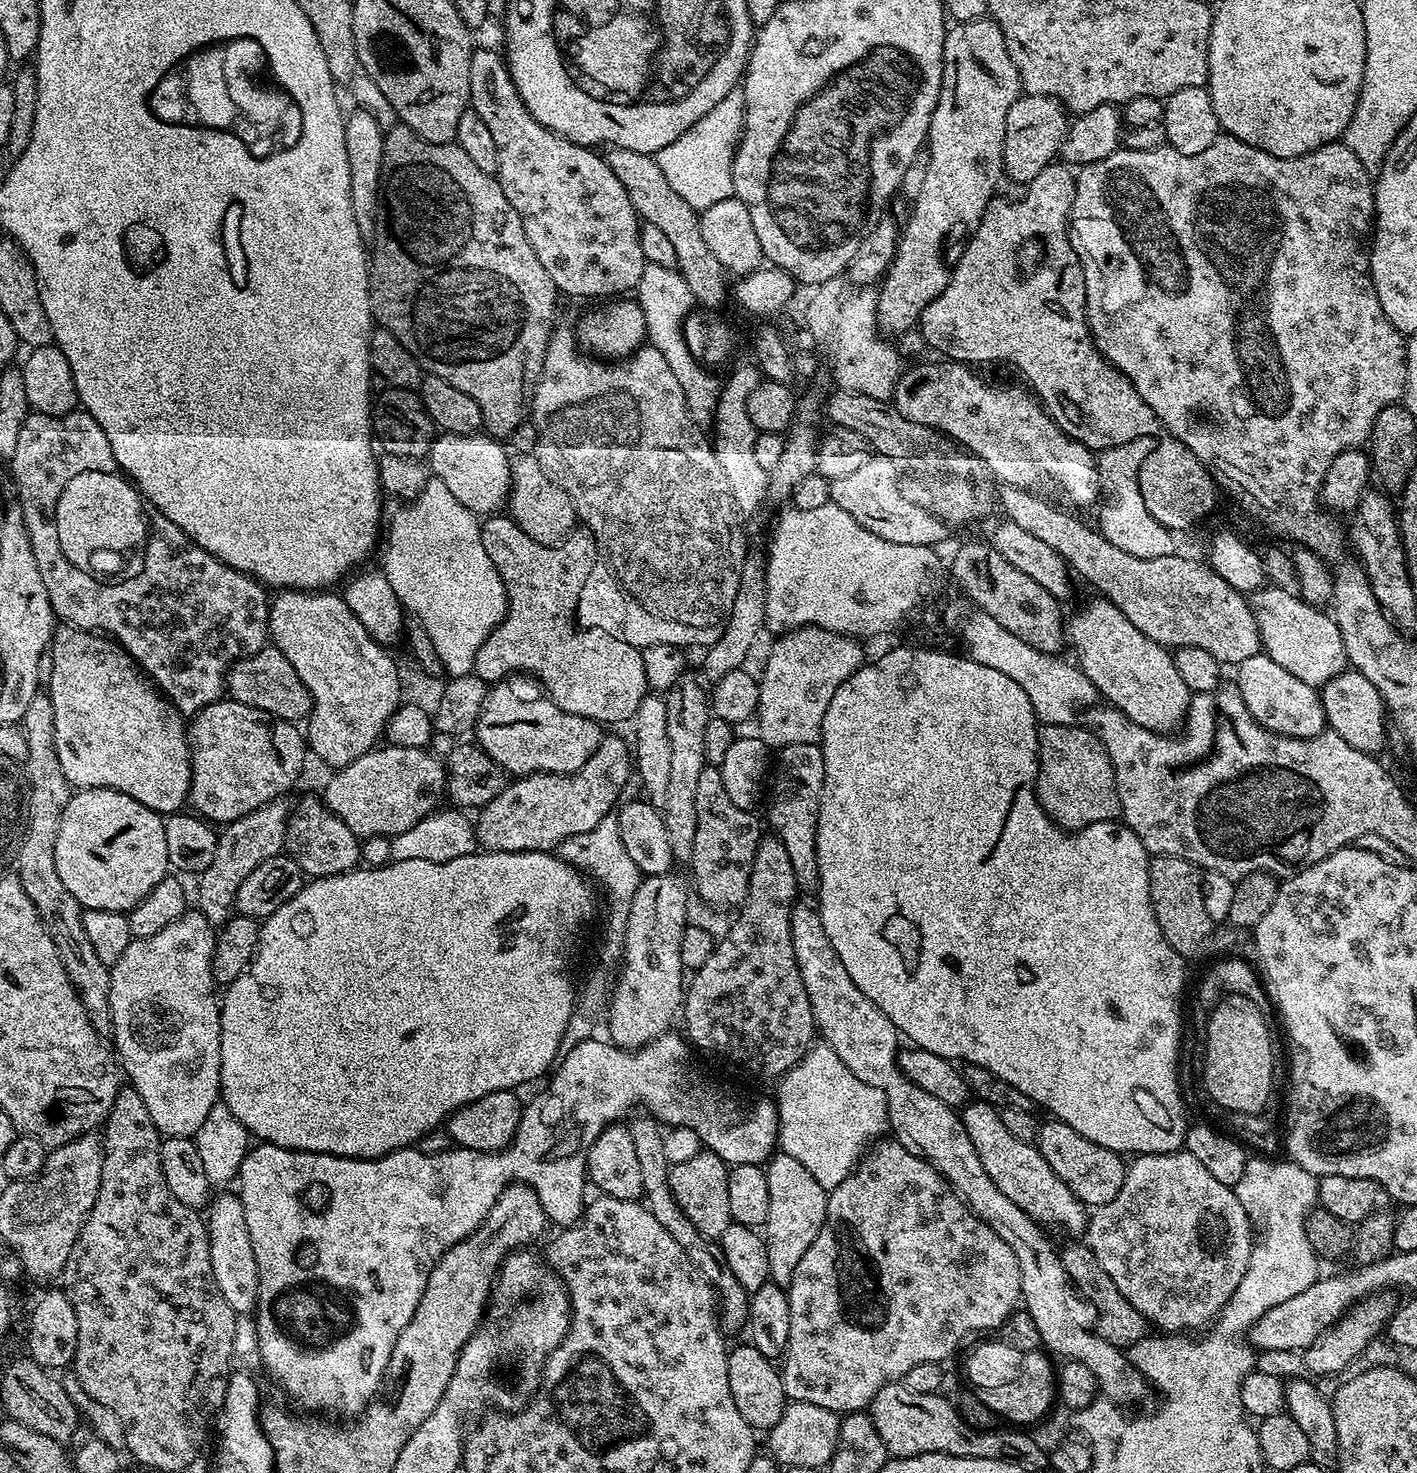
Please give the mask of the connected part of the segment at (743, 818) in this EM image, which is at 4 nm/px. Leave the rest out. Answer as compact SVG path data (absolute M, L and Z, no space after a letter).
M705 766L698 778L694 811L698 813L698 830L694 830L690 865L695 895L697 892L712 908L735 909L748 896L750 866L754 866L754 850L758 850L762 835L760 824L751 811L739 807L730 798L724 773L716 766Z

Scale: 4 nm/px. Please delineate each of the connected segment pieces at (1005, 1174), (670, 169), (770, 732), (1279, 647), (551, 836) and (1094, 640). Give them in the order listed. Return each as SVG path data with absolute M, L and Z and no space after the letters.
M973 1099L964 1105L960 1112L960 1120L966 1126L966 1134L970 1134L970 1142L974 1142L974 1150L978 1150L978 1158L990 1174L994 1186L1014 1202L1014 1206L1021 1208L1030 1218L1041 1226L1047 1226L1049 1229L1061 1228L1064 1232L1083 1233L1088 1227L1089 1209L1050 1170L1050 1162L1042 1158L1040 1149L1036 1147L1031 1140L1014 1138L1010 1130L1002 1122L999 1111L993 1108L985 1100Z
M737 90L726 94L726 98L722 98L722 102L718 102L718 106L714 106L714 110L710 110L710 114L706 114L698 122L694 122L694 126L690 126L690 130L686 130L686 134L682 134L674 142L670 142L670 146L662 146L662 150L654 153L654 157L662 174L666 174L670 186L674 186L674 191L681 198L686 198L686 202L690 202L690 206L703 210L714 206L714 202L722 202L734 195L732 191L732 163L736 157L736 146L740 142L740 134L743 130L744 93Z
M808 625L779 635L766 660L763 674L760 674L759 706L756 723L758 736L772 750L785 748L787 745L817 743L820 739L822 720L830 699L837 693L842 682L850 674L863 667L861 644L855 637L840 632L828 631L822 627Z
M1271 586L1251 593L1250 603L1254 622L1258 622L1263 655L1278 662L1278 666L1294 674L1294 678L1306 682L1306 686L1319 690L1330 678L1349 667L1342 634L1323 607L1306 603L1295 591Z
M605 735L598 750L590 754L588 761L577 772L533 772L530 776L513 779L502 790L502 794L498 794L498 798L479 809L474 820L479 847L490 852L552 852L559 849L566 838L594 830L594 826L598 826L598 822L602 822L602 818L606 818L617 807L616 799L623 794L628 779L633 779L633 776L634 757L629 741L625 737L623 740L620 736Z
M1103 598L1095 599L1073 620L1071 617L1066 628L1070 648L1076 651L1075 663L1094 682L1097 693L1136 727L1148 732L1175 733L1184 723L1190 693L1186 682L1182 682L1182 674L1178 674L1178 666L1174 666L1172 652L1146 638L1118 606Z

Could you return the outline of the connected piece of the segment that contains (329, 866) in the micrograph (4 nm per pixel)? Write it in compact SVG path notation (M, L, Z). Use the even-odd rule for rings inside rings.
M319 795L304 796L291 809L284 843L287 855L304 871L305 877L333 876L351 872L361 863L361 841L340 818L324 805Z

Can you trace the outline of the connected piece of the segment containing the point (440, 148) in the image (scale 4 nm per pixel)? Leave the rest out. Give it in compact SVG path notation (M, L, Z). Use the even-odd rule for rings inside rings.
M397 122L384 133L380 204L376 207L376 222L372 238L368 266L368 293L372 303L373 321L379 327L390 330L390 334L394 334L394 338L398 338L398 342L402 342L402 346L406 346L406 350L414 354L414 358L427 375L442 378L450 382L450 386L458 386L462 394L470 394L470 398L474 398L474 402L478 402L482 410L484 428L493 437L511 437L512 431L518 425L525 423L530 416L532 396L540 385L546 350L554 331L552 319L556 316L558 293L550 274L546 274L546 266L538 262L538 254L534 254L534 246L530 246L530 238L526 238L522 218L518 218L518 210L510 206L499 180L491 172L478 170L478 166L474 166L466 150L462 150L454 142L435 144L424 141L414 130Z

